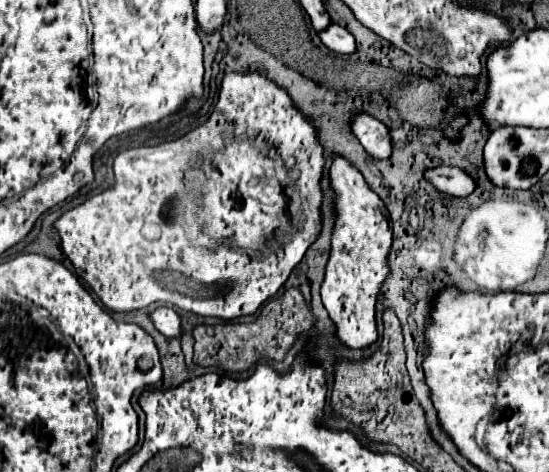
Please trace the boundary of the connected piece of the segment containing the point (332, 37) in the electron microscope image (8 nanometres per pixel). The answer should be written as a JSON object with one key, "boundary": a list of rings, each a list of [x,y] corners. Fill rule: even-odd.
{"boundary":[[[330,24],[324,32],[318,32],[318,34],[320,34],[322,44],[332,52],[338,52],[338,54],[354,54],[356,52],[354,36],[338,24]]]}

